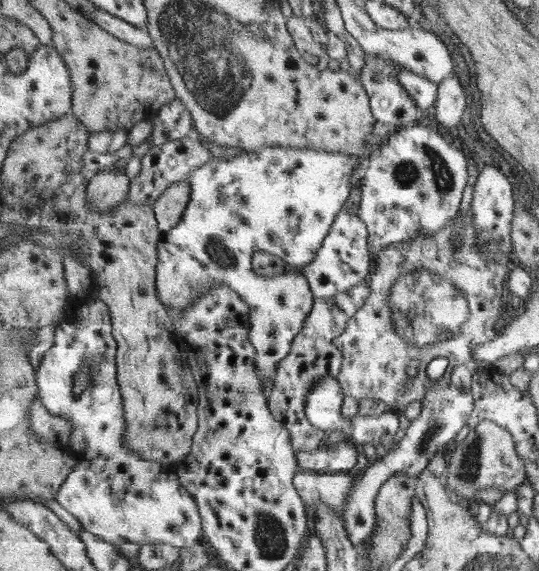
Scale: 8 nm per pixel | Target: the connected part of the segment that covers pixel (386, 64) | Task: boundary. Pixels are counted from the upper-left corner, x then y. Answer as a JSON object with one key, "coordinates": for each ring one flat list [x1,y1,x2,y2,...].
{"coordinates":[[368,55,367,57,367,65,358,78,364,84,370,96,373,115,376,116,378,125,398,127,425,117,421,109,417,106,416,101,413,100,413,96,409,96,409,92,405,90,405,86,397,78,398,69,396,66,400,65,390,59,385,59,385,56]]}

